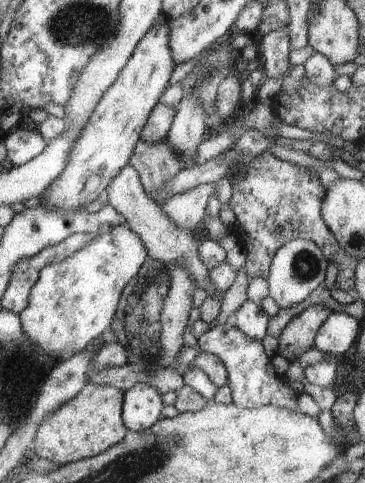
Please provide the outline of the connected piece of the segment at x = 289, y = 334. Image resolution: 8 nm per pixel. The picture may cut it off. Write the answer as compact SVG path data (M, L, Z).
M322 304L312 305L292 318L278 338L277 354L293 362L302 352L314 347L319 329L330 318L332 312Z

